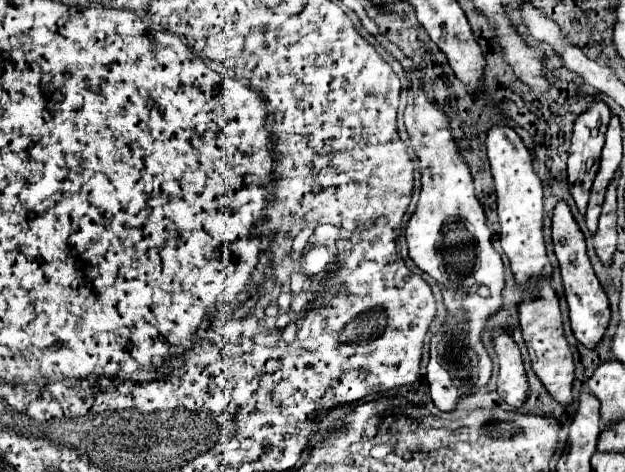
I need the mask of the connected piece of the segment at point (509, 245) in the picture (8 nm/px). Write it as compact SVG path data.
M492 124L486 134L488 160L492 166L494 186L496 186L496 204L500 218L500 244L506 252L516 282L524 288L526 282L534 276L550 276L552 266L548 262L542 238L542 182L532 166L532 154L510 126Z

